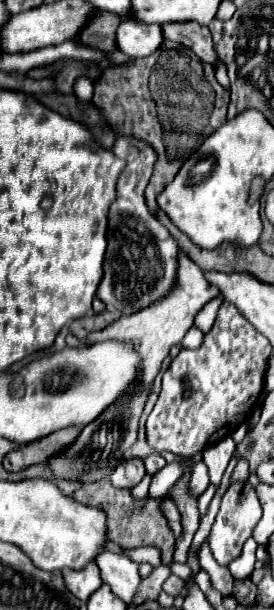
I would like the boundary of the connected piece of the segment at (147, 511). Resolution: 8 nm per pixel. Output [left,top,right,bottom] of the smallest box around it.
[74,479,174,563]

